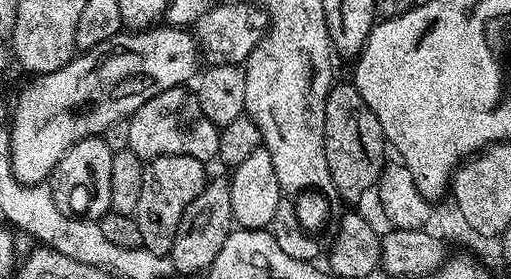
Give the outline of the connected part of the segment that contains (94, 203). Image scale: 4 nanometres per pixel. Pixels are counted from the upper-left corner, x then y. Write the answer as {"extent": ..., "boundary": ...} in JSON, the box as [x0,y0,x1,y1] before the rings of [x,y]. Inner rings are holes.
{"extent":[48,136,113,220],"boundary":[[[95,136],[72,144],[72,148],[60,156],[60,164],[56,164],[48,185],[56,200],[56,208],[60,208],[62,214],[73,218],[100,220],[105,214],[111,213],[113,155],[101,136]]]}

